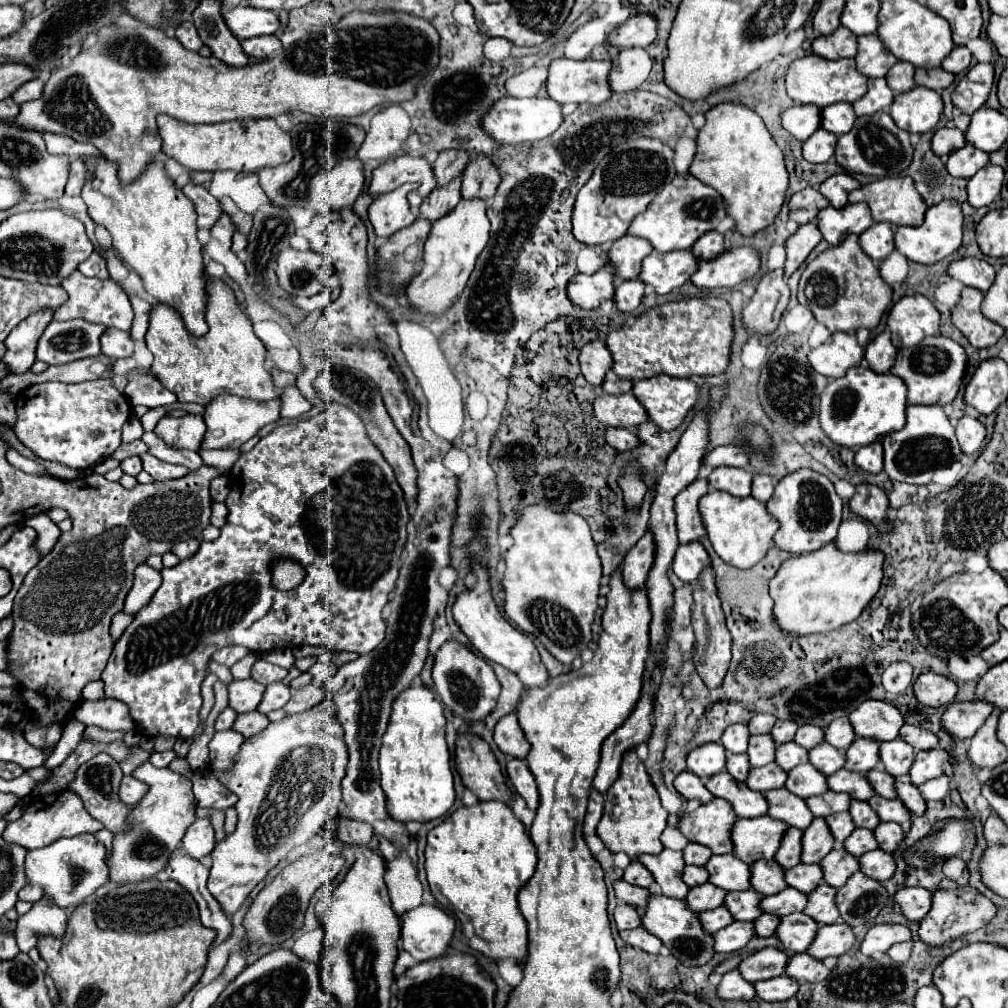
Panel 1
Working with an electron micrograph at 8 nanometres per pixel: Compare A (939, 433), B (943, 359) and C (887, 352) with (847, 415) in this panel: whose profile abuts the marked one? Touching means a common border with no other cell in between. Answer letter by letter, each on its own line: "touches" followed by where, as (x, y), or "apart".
A: touches (899, 428)
B: touches (904, 384)
C: touches (878, 372)

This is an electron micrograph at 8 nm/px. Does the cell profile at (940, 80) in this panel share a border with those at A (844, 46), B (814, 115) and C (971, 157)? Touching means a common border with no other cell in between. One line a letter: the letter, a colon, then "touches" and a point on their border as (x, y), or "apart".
A: apart
B: apart
C: apart

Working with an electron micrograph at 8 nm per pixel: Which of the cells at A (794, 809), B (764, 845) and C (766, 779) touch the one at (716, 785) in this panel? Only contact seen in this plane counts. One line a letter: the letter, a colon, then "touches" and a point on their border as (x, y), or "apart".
A: touches (766, 802)
B: touches (751, 817)
C: touches (752, 789)

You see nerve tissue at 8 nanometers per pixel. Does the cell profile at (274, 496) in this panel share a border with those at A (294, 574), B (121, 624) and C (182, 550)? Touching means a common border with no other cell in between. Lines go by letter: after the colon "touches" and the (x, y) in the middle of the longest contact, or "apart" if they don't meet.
A: touches (291, 559)
B: touches (125, 628)
C: touches (192, 553)

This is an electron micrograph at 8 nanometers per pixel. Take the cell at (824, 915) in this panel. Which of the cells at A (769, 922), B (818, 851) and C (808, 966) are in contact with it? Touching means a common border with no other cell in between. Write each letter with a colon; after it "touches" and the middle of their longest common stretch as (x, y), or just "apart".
A: apart
B: apart
C: apart

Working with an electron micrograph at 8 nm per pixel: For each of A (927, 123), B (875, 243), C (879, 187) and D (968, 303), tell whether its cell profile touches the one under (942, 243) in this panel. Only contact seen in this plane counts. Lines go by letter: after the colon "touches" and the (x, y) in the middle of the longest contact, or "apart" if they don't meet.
A: apart
B: touches (893, 238)
C: touches (915, 225)
D: apart

